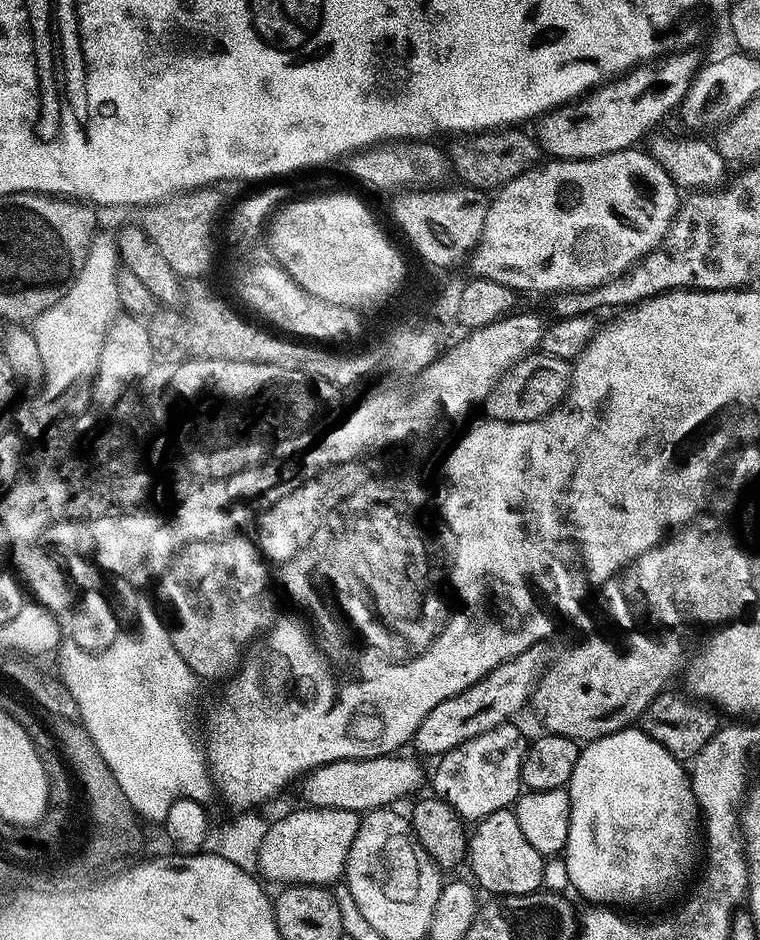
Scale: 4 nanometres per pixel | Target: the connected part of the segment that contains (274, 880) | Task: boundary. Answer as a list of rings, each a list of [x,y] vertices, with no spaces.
[[[300,806],[297,812],[273,819],[257,844],[246,875],[261,893],[320,893],[331,897],[338,886],[348,882],[350,846],[356,829],[357,813],[350,808]]]

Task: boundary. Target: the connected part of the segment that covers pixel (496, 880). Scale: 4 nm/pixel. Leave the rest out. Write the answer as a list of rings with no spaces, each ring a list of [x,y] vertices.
[[[511,809],[485,816],[473,829],[471,838],[471,875],[494,896],[521,896],[543,887],[545,857],[526,841]]]

